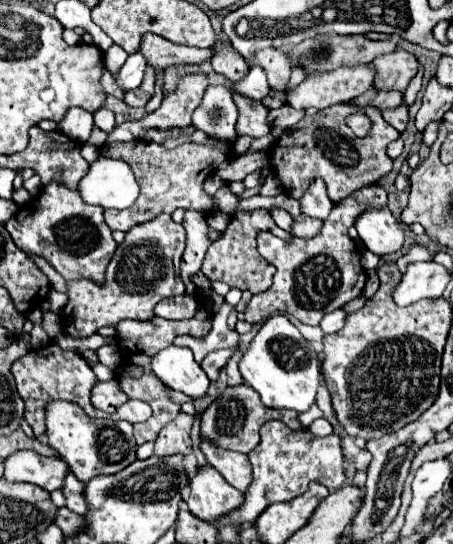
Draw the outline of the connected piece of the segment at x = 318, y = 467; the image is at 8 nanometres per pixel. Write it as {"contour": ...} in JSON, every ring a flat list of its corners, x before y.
{"contour":[[269,421,261,427,261,441,259,445,249,453,249,461,253,465,253,483,249,485,249,491,245,493,245,503,217,521,217,527,223,525,239,525,245,521,255,521,265,507,273,503,285,503,295,499,297,495,303,495,309,489,309,483,321,483,329,491,337,491,345,485,345,471,343,471,343,453,339,445,339,435,327,435,327,437,315,437,311,431,301,429,293,431,281,421]]}

